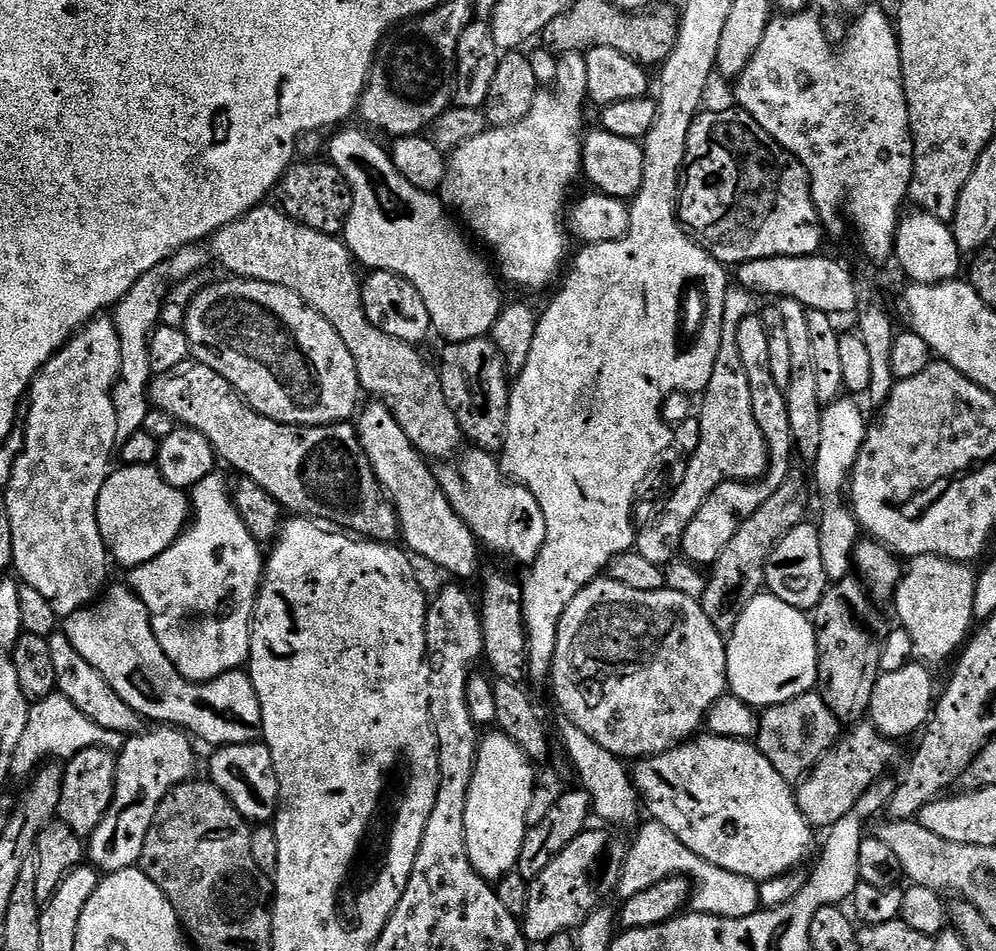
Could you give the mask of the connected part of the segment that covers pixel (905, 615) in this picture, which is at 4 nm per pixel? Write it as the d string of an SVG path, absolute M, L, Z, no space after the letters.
M922 555L913 557L910 561L910 569L905 569L896 588L896 595L893 597L893 605L896 604L896 612L901 627L905 628L911 636L913 653L925 663L935 664L952 654L953 656L963 647L967 641L968 632L975 612L973 610L974 598L976 597L975 571L963 561L946 559L944 556Z

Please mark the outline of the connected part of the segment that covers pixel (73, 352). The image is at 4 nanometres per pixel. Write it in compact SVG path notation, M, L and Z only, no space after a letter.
M97 318L72 333L32 379L26 397L28 421L22 424L24 449L2 492L10 514L10 534L14 534L15 575L38 590L60 618L88 607L109 583L110 553L98 530L98 494L102 494L102 486L109 478L118 448L118 418L112 390L119 376L120 343L115 319Z

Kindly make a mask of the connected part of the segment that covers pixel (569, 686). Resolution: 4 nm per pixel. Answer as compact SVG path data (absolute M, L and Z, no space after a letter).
M601 578L592 584L587 584L572 599L570 606L566 606L566 614L562 614L558 630L558 646L554 650L552 659L551 684L552 692L556 695L556 704L564 711L563 719L574 722L574 726L578 726L582 734L590 734L590 738L594 738L598 746L606 746L610 754L621 758L657 756L668 752L678 744L693 739L707 721L708 712L714 706L714 702L718 702L718 698L722 698L729 691L728 645L725 637L714 626L714 622L710 622L710 618L704 613L704 605L699 599L676 593L675 590L668 587L658 590L634 590L633 587L622 582Z

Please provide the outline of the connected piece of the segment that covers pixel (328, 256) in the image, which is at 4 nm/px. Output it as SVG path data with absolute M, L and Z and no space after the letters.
M261 206L258 208L251 208L246 214L242 214L240 218L234 222L230 222L226 226L222 226L210 238L210 256L213 261L216 260L225 268L225 273L231 274L233 277L242 280L257 280L258 282L270 282L278 286L286 286L286 290L294 290L294 294L298 294L298 298L302 298L310 306L314 306L318 310L318 314L322 314L322 318L326 318L326 322L330 322L330 326L334 326L334 330L338 330L338 334L342 338L342 342L346 342L346 350L350 350L351 356L354 357L354 366L358 370L358 378L360 379L360 387L365 393L368 392L369 397L375 398L379 403L385 404L390 410L390 414L394 414L394 418L398 422L398 426L402 426L402 430L406 430L406 434L410 438L410 442L421 456L431 458L436 462L444 462L449 458L455 457L462 448L462 433L458 426L458 418L454 418L454 414L450 410L450 406L446 402L446 394L442 394L442 382L440 381L440 373L435 367L428 365L428 360L424 356L420 356L421 349L414 344L407 344L398 338L390 338L390 334L382 334L382 330L378 330L378 326L374 326L374 322L370 322L370 318L366 318L366 310L362 306L362 294L360 293L362 287L361 277L356 277L357 265L354 263L353 255L349 252L347 245L343 239L336 236L327 236L324 232L314 230L310 226L300 224L296 220L291 220L284 211L279 207Z

